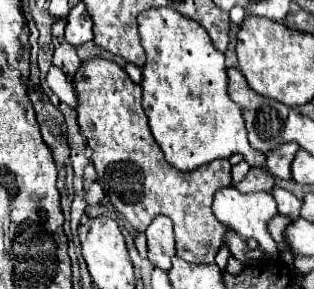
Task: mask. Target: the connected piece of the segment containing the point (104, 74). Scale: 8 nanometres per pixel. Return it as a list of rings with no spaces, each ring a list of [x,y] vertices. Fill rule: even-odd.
[[[100,57],[84,61],[74,75],[74,89],[78,95],[78,123],[92,149],[98,183],[104,187],[110,203],[136,231],[146,231],[156,215],[170,217],[174,223],[178,257],[188,263],[214,263],[230,227],[220,223],[210,207],[214,193],[232,185],[230,161],[218,159],[188,173],[168,165],[150,133],[140,105],[142,87],[112,61]]]

